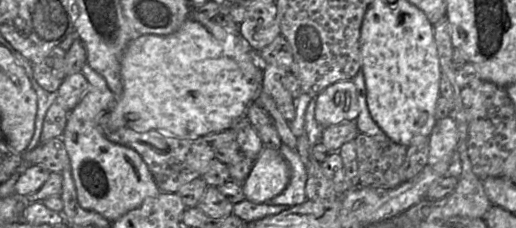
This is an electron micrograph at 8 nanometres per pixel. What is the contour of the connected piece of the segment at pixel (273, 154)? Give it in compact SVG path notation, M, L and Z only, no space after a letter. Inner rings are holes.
M263 146L243 183L245 199L254 203L269 202L289 181L290 169L280 151Z

